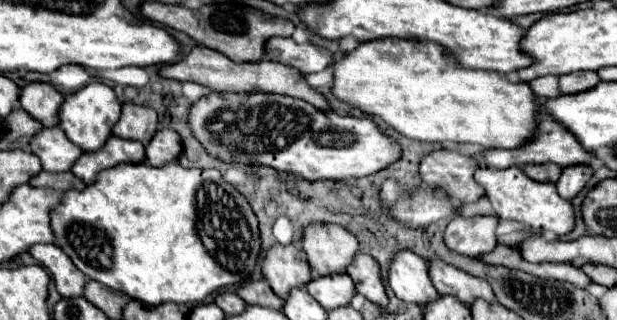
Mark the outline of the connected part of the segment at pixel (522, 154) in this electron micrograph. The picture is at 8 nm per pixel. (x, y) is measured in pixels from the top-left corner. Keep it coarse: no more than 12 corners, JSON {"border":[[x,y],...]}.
{"border":[[542,115],[536,139],[484,153],[490,167],[590,165],[592,153]]}

